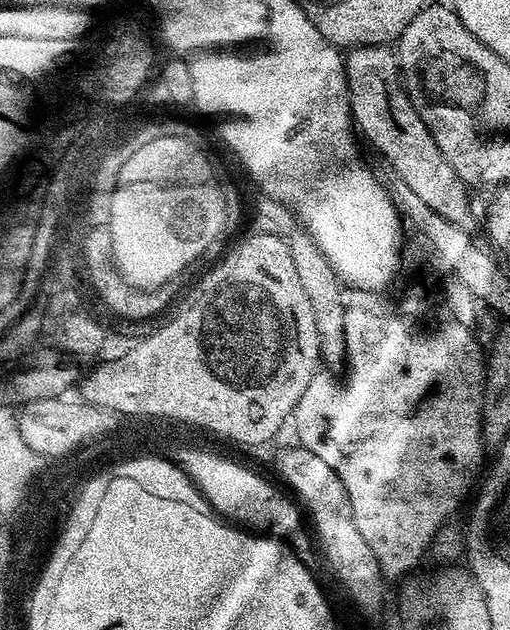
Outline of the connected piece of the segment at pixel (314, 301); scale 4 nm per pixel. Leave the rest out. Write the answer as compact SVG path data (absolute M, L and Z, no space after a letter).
M293 232L289 236L289 246L295 261L295 268L299 274L300 283L303 284L305 298L308 299L310 316L313 319L316 349L319 356L326 357L330 362L338 364L345 358L345 331L344 321L347 309L351 308L356 296L349 294L344 285L340 285L336 278L325 269L323 260L316 247L307 244L307 236L300 232Z

